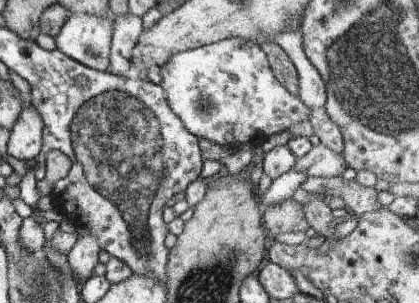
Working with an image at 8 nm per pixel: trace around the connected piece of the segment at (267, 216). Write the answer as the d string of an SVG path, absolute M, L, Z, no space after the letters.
M290 198L281 203L262 208L263 224L274 237L282 234L282 232L304 232L309 224L303 207L303 205Z

